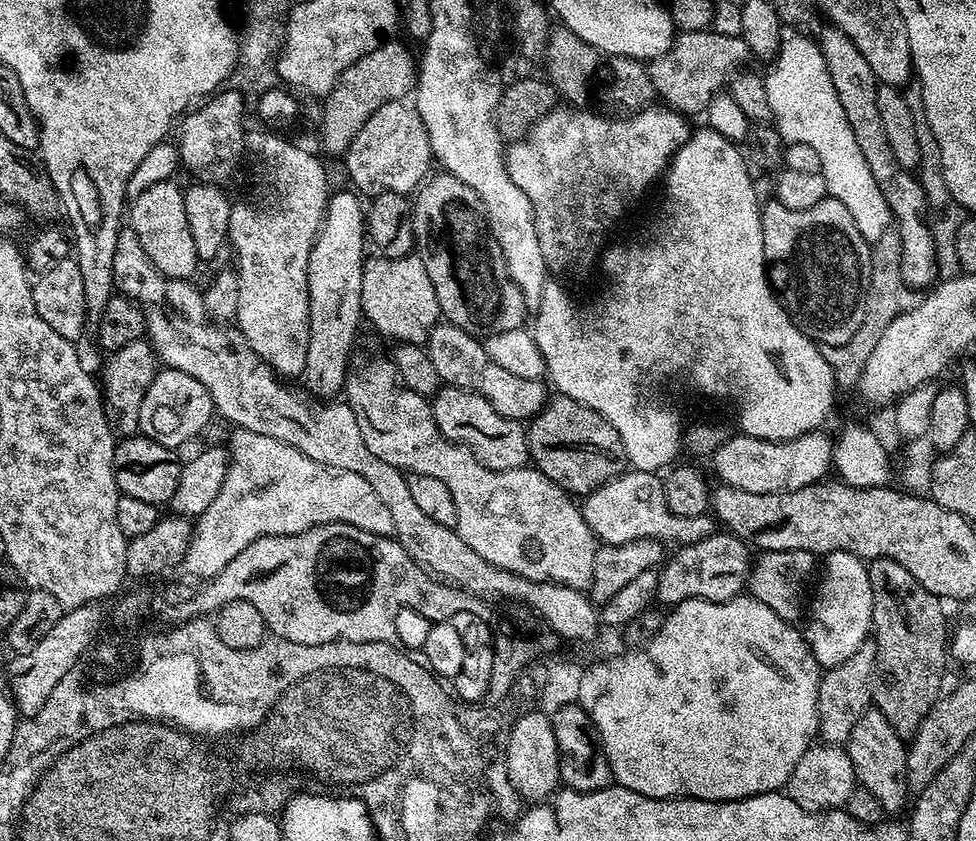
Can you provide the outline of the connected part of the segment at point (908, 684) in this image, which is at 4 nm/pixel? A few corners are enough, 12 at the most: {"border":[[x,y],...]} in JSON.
{"border":[[868,564],[872,704],[911,738],[942,695],[941,597]]}

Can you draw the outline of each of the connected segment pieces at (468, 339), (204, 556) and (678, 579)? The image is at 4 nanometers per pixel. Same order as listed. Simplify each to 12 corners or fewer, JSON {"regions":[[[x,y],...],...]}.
{"regions":[[[435,324],[426,351],[445,385],[531,421],[543,379],[502,370],[473,333]],[[262,434],[252,488],[228,472],[182,568],[217,576],[250,542],[342,522],[392,536],[362,474]],[[716,530],[679,545],[655,599],[721,604],[745,591],[749,545]]]}

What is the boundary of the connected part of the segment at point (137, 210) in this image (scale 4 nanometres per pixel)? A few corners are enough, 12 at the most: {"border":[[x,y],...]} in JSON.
{"border":[[184,188],[138,194],[130,227],[165,278],[198,265]]}

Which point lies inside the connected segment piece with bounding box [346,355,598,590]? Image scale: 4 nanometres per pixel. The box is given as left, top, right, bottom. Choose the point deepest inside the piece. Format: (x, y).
(520, 522)

